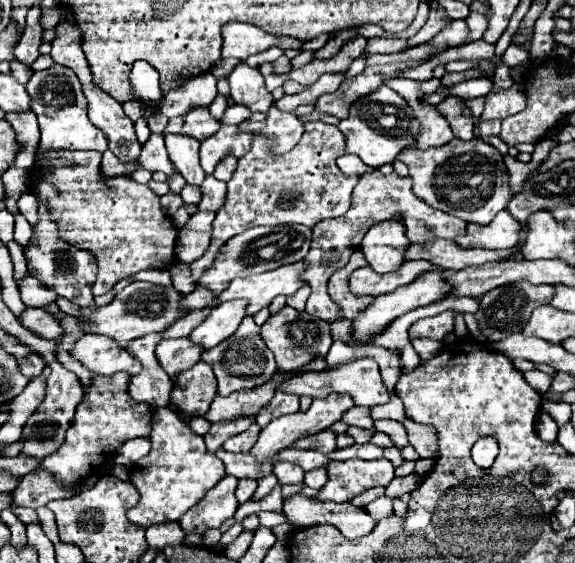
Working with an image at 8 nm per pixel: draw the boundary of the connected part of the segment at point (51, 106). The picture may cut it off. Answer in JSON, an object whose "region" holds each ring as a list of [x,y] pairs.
{"region":[[[54,64],[52,68],[46,68],[42,72],[34,72],[30,82],[26,84],[28,94],[32,96],[32,110],[38,116],[42,140],[38,152],[42,152],[42,158],[50,150],[98,150],[104,152],[108,148],[106,136],[90,124],[86,116],[86,98],[80,88],[78,76],[74,76],[72,70],[62,68],[60,64]]]}

